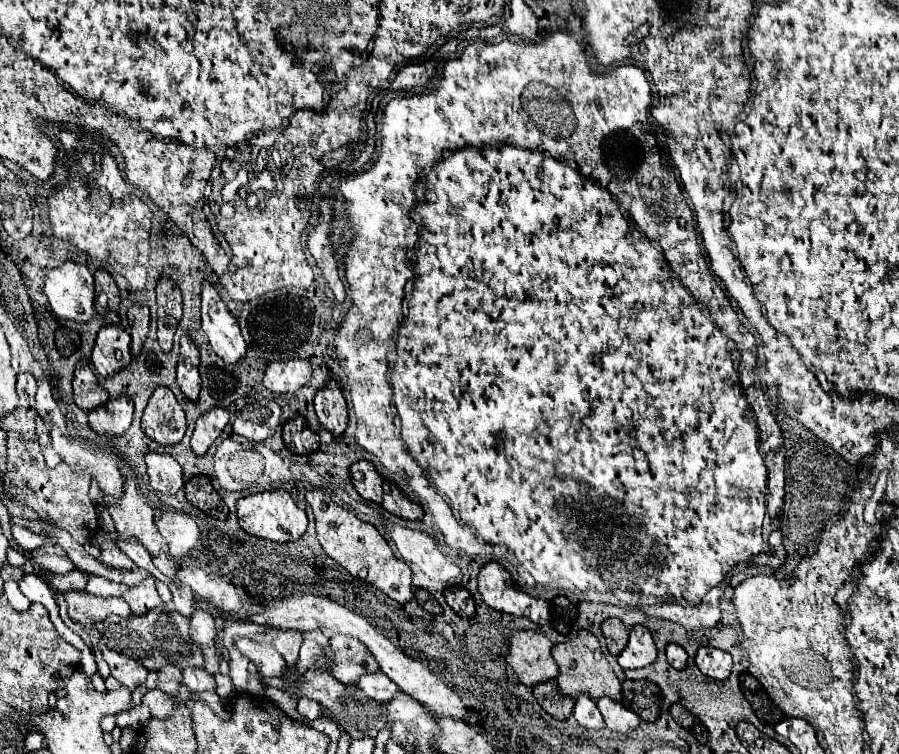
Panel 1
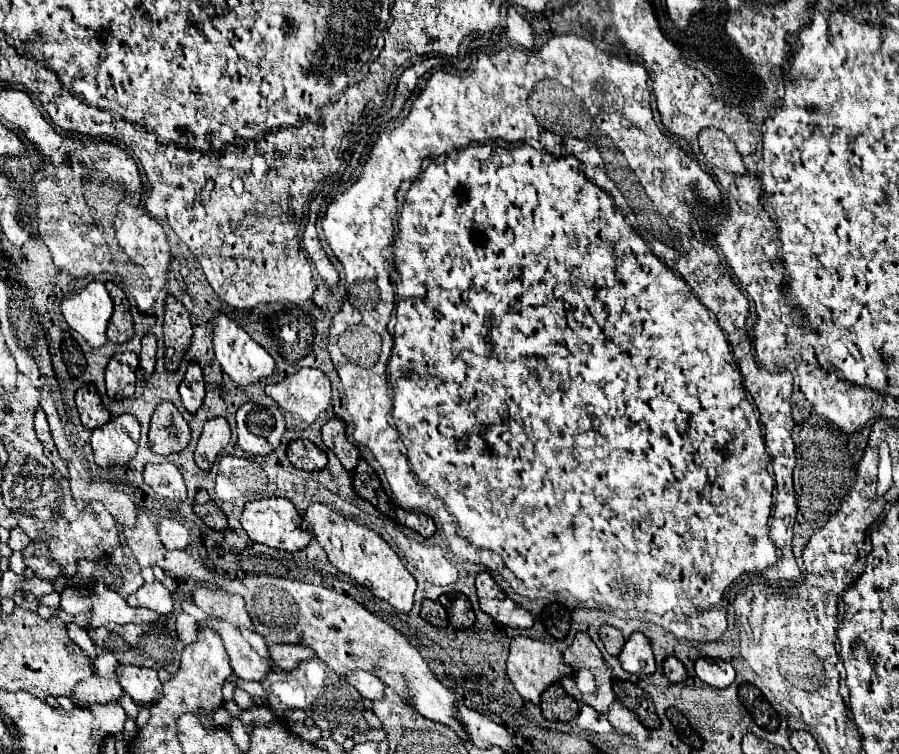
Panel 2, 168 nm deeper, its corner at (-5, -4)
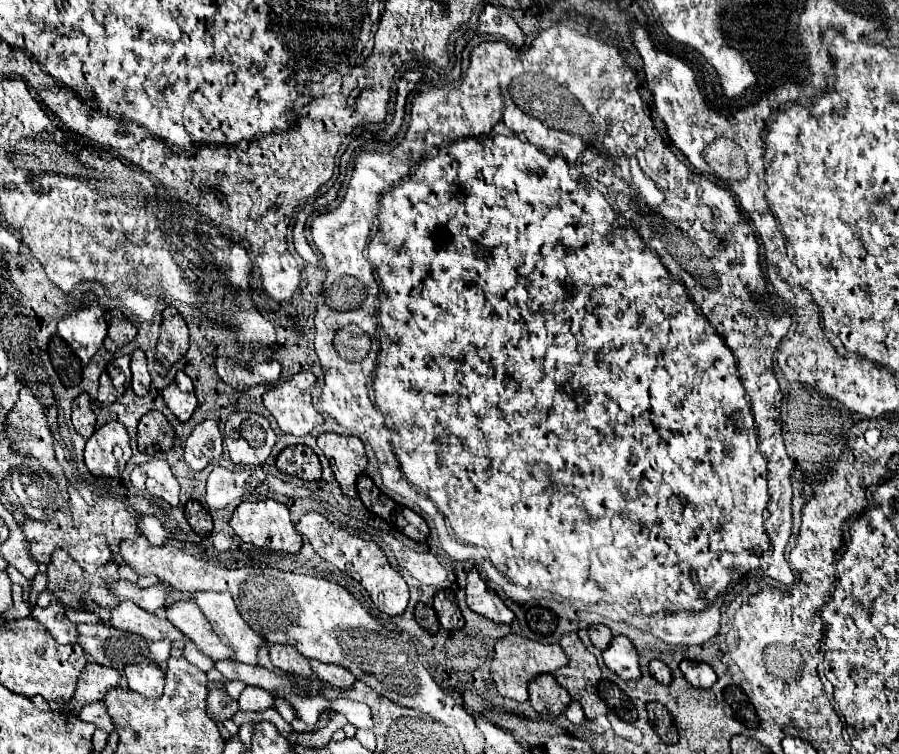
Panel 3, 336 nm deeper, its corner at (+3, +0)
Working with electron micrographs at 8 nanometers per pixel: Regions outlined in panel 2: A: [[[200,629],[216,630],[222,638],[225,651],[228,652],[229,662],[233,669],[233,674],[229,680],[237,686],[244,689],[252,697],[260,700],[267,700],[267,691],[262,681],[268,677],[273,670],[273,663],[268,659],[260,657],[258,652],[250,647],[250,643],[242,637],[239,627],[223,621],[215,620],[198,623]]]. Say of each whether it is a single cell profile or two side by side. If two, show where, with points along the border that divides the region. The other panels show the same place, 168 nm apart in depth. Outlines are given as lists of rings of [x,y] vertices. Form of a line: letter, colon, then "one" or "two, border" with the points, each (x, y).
A: two, border (232, 674), (246, 681), (255, 679), (261, 682)

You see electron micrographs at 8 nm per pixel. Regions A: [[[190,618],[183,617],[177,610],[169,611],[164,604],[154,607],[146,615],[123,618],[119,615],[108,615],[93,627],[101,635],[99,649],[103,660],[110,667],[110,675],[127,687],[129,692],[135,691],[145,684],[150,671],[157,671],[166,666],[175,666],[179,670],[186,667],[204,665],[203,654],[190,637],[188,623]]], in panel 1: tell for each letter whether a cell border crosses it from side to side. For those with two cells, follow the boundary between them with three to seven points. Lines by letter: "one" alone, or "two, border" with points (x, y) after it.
A: two, border (101, 640), (112, 650), (121, 652), (140, 662), (149, 671)

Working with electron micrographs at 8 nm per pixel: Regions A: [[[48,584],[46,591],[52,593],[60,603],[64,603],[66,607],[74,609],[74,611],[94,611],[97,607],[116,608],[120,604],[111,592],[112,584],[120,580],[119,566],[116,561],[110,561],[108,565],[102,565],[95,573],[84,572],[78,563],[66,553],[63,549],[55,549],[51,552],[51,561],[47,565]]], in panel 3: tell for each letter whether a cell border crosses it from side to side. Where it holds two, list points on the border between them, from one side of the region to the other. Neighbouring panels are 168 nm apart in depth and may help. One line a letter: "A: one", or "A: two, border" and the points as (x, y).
A: one

